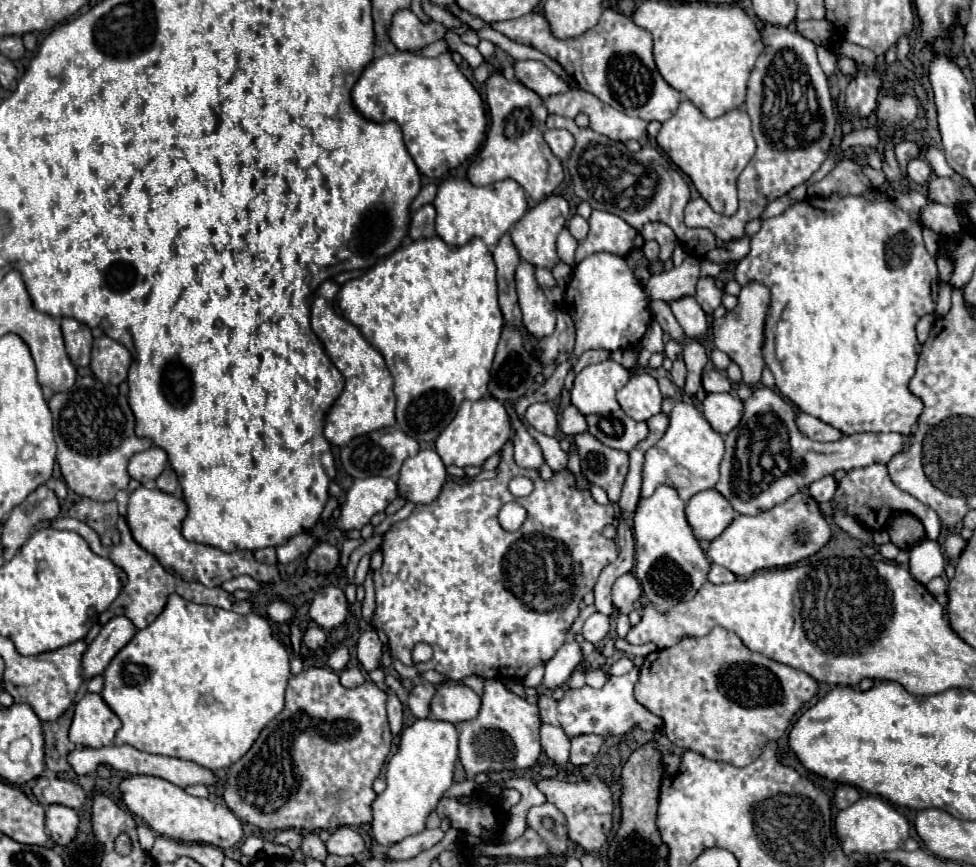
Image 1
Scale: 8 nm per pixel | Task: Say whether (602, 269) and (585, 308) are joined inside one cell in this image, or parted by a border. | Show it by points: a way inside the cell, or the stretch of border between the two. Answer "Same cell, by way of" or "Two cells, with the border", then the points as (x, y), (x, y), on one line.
Same cell, by way of (586, 305)

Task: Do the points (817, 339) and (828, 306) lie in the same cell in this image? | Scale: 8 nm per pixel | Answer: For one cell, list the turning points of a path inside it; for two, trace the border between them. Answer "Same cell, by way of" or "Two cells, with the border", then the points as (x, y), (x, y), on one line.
Same cell, by way of (823, 323)

